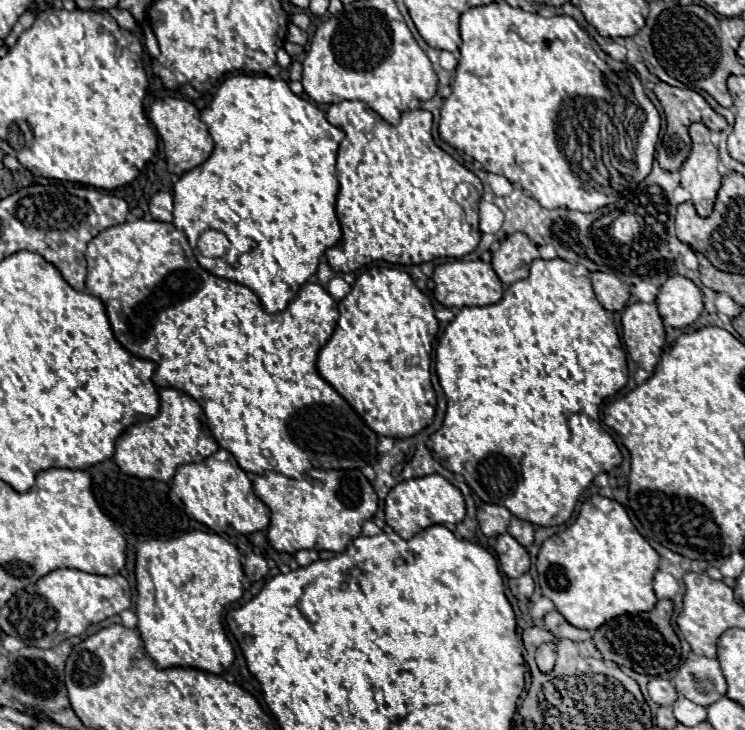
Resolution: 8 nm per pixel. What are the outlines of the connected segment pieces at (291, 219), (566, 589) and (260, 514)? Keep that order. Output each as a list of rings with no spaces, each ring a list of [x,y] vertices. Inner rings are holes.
[[[232,74],[232,76],[226,76],[226,78],[222,80],[222,84],[218,86],[216,94],[212,96],[212,100],[208,102],[208,106],[202,110],[200,118],[202,118],[202,122],[208,126],[208,132],[210,132],[210,136],[212,136],[212,140],[214,140],[214,150],[212,150],[210,158],[208,158],[204,164],[196,166],[194,170],[188,170],[188,172],[176,182],[176,186],[174,186],[174,212],[172,212],[172,214],[174,214],[174,226],[186,234],[186,238],[190,240],[190,246],[192,246],[192,250],[194,250],[194,254],[196,254],[196,258],[198,258],[198,262],[200,262],[202,268],[206,268],[206,270],[212,272],[214,276],[220,276],[220,278],[226,278],[226,280],[232,280],[232,282],[238,282],[238,284],[248,286],[248,288],[260,298],[260,302],[262,302],[262,306],[264,306],[266,312],[278,314],[278,312],[282,312],[282,310],[286,308],[286,304],[296,296],[298,288],[300,288],[304,282],[308,282],[308,280],[316,274],[316,270],[318,270],[318,260],[320,260],[320,256],[324,254],[324,250],[330,248],[330,246],[336,246],[338,240],[342,238],[342,230],[340,230],[340,224],[338,224],[336,208],[334,208],[334,206],[336,206],[336,194],[338,194],[336,152],[338,152],[338,142],[342,140],[344,132],[338,130],[336,126],[332,126],[332,124],[326,120],[324,112],[322,112],[318,106],[314,106],[312,102],[308,102],[308,100],[296,96],[296,94],[290,90],[288,82],[284,82],[284,80],[274,80],[274,78],[270,78],[270,76],[250,76],[250,74]],[[210,228],[212,228],[212,230],[218,230],[218,232],[222,232],[222,234],[226,234],[226,238],[230,240],[230,248],[228,248],[228,252],[226,252],[224,258],[206,258],[206,256],[202,256],[202,254],[198,252],[196,242],[198,242],[200,234],[202,234],[204,230],[210,230]]]
[[[596,494],[596,496],[588,496],[582,502],[580,514],[570,526],[544,540],[538,552],[536,570],[538,570],[538,584],[542,588],[542,594],[554,602],[556,610],[572,626],[596,630],[604,622],[616,616],[648,612],[654,608],[656,596],[652,590],[652,578],[658,570],[658,562],[660,562],[658,552],[640,536],[640,532],[634,528],[632,520],[628,518],[626,510],[616,500]]]
[[[222,448],[204,462],[178,466],[170,484],[170,498],[184,506],[188,516],[218,534],[252,534],[256,530],[266,530],[270,524],[270,510],[254,494],[252,482],[246,472],[238,468],[234,456]]]

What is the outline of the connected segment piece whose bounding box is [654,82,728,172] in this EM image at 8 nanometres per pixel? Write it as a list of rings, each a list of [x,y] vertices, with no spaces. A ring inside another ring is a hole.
[[[658,82],[656,88],[654,88],[654,94],[656,94],[660,106],[664,108],[666,122],[668,122],[668,126],[666,126],[666,136],[664,136],[662,148],[660,148],[660,152],[658,152],[658,162],[660,162],[662,168],[666,168],[668,172],[670,172],[670,170],[678,170],[678,168],[682,166],[682,162],[686,160],[688,152],[690,152],[692,142],[690,142],[690,136],[688,136],[688,126],[690,126],[692,122],[702,122],[702,124],[706,124],[710,130],[724,130],[724,128],[728,126],[726,120],[724,120],[720,114],[716,114],[698,92],[694,92],[694,90],[690,90],[690,88],[674,88],[674,86],[666,84],[666,82]]]

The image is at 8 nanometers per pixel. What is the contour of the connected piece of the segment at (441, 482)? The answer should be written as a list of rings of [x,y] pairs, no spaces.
[[[428,474],[428,476],[420,476],[420,478],[412,478],[396,484],[386,496],[384,514],[386,514],[386,524],[404,540],[410,540],[414,534],[422,532],[430,524],[462,522],[466,516],[466,506],[464,506],[462,492],[456,486],[452,486],[440,474]]]

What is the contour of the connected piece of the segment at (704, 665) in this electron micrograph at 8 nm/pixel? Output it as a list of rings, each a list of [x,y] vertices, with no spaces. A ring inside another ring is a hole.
[[[700,656],[696,660],[686,660],[678,668],[678,674],[674,676],[674,686],[678,694],[702,706],[710,706],[714,700],[726,694],[726,678],[720,670],[718,660],[712,660],[706,656]],[[700,680],[710,680],[714,688],[710,692],[700,692],[698,688]]]

